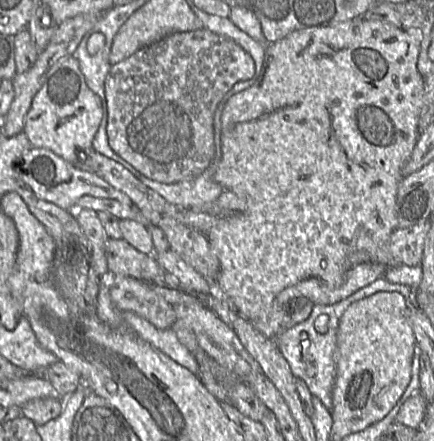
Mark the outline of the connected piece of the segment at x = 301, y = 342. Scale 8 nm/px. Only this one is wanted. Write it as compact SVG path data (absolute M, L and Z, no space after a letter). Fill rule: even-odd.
M379 277L339 302L331 305L314 305L310 316L305 321L282 330L276 337L275 343L283 357L288 361L293 375L304 380L312 395L318 397L323 405L331 411L333 408L332 389L336 375L336 336L340 319L345 310L352 303L382 291L399 292L406 299L412 299L413 290L415 289L407 285L392 283L385 277ZM322 314L328 316L325 333L319 333L314 326L316 319Z

